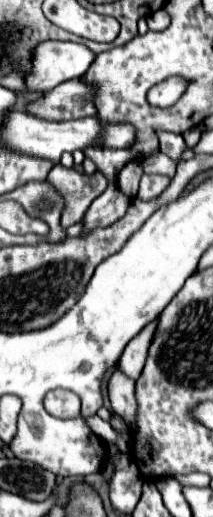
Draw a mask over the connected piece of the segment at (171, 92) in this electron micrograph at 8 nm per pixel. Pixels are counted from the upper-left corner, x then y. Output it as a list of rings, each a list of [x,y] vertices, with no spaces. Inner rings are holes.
[[[181,78],[166,79],[164,83],[158,83],[148,91],[148,103],[158,105],[158,107],[170,107],[182,93],[186,90],[188,82]]]

